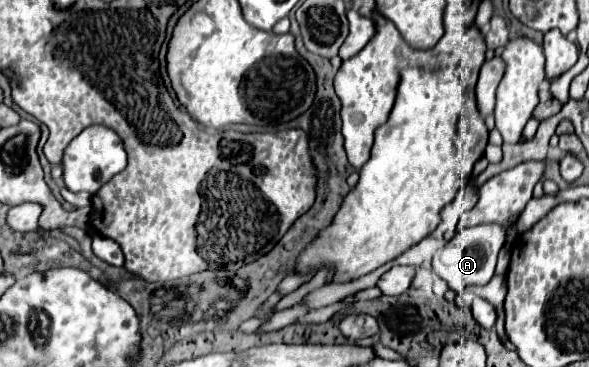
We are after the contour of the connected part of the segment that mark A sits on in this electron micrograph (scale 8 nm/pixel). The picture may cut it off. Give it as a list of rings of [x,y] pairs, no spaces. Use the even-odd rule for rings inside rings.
[[[511,216],[511,220],[501,226],[501,224],[477,224],[477,226],[469,226],[459,230],[453,240],[449,240],[443,248],[439,248],[433,256],[433,270],[447,280],[447,284],[455,290],[455,292],[463,292],[467,286],[483,286],[491,280],[491,276],[495,274],[495,262],[497,262],[497,254],[505,242],[505,234],[507,228],[515,222],[515,216]]]

